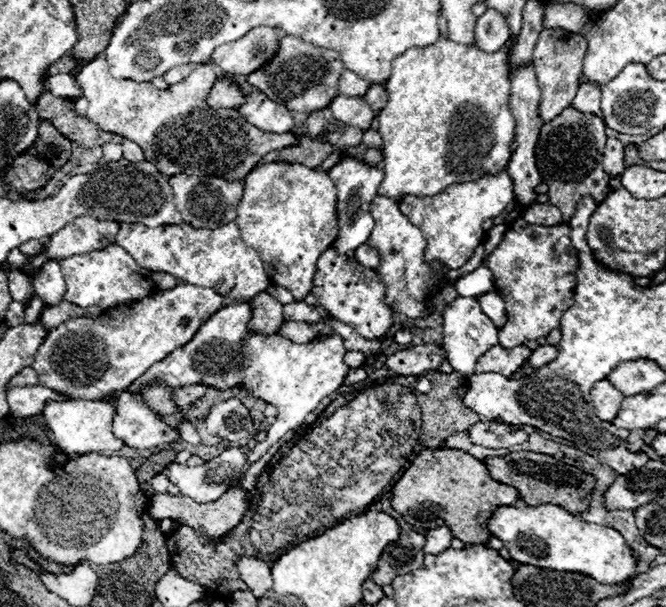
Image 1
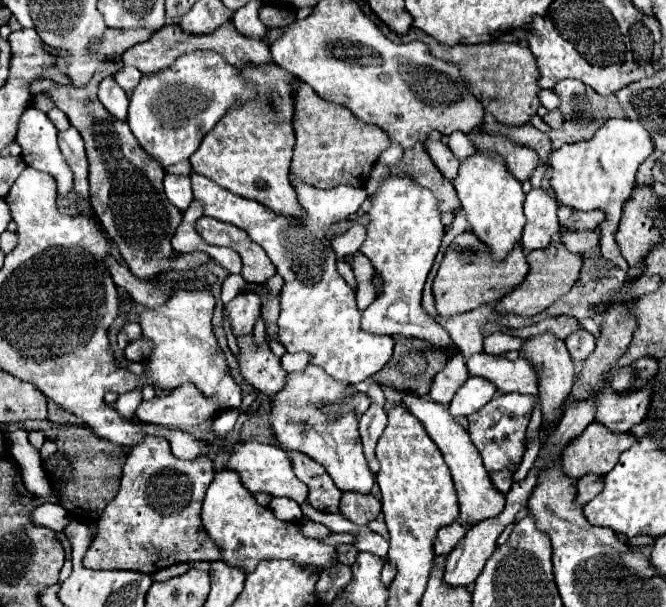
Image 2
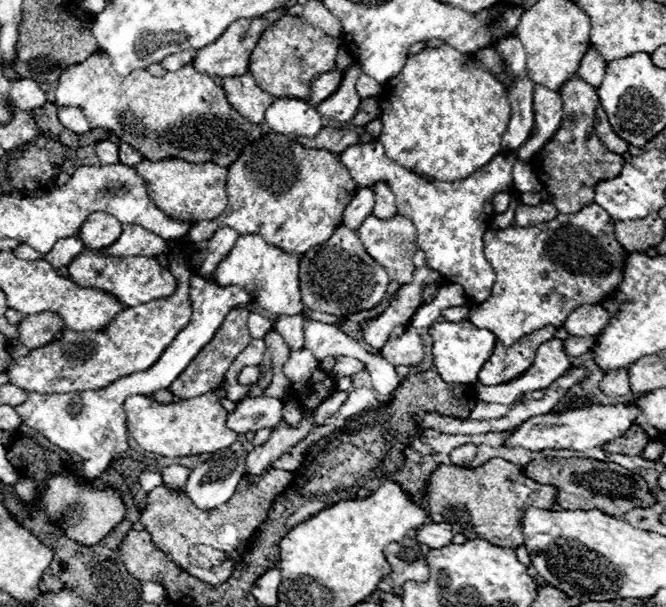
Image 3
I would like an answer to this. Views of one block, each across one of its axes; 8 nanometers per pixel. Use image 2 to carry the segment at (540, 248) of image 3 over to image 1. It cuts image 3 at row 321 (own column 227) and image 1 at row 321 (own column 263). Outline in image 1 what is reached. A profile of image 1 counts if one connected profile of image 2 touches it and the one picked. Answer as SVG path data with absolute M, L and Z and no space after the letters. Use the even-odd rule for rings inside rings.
M522 218L514 220L502 242L482 262L494 274L494 290L504 298L506 324L498 328L500 346L514 348L524 340L548 336L550 330L560 328L562 314L574 304L578 252L570 242L570 226L534 226Z

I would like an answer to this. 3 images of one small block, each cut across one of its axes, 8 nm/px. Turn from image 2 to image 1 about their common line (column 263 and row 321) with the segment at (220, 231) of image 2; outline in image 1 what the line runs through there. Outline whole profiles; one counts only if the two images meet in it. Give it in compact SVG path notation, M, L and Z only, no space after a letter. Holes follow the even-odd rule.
M262 292L262 294L252 296L248 300L248 304L252 308L248 328L254 334L270 336L270 334L276 334L280 330L284 318L282 318L282 304L276 298L272 298L270 294Z

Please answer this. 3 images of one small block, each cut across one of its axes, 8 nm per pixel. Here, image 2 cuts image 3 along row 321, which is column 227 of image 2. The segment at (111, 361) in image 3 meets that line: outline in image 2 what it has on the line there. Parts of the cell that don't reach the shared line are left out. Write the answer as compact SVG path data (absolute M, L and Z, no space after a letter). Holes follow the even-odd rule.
M246 68L242 76L252 82L260 94L256 100L242 104L240 108L228 110L226 116L216 124L214 132L204 136L200 148L190 158L196 174L208 176L212 182L228 188L230 192L258 200L272 212L288 218L304 218L294 188L288 182L294 130L292 130L292 80L294 76L282 68Z

